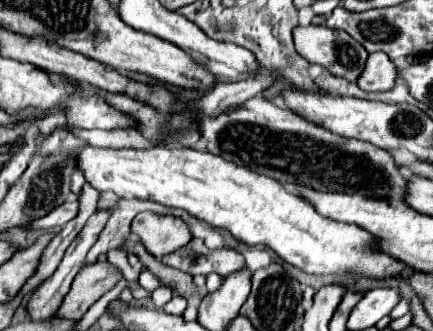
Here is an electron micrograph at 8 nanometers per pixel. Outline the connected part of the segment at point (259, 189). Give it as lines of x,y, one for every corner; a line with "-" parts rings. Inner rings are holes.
84,145
74,155
74,161
86,183
100,193
112,191
118,199
144,199
164,207
184,209
210,227
228,229
242,243
268,245
286,263
306,273
342,275
344,271
358,271
374,279
398,279
402,269
408,269
402,261
376,251
374,237
368,231
322,217
310,203
288,193
278,181
230,163
220,155
164,145
146,149

